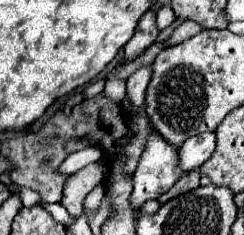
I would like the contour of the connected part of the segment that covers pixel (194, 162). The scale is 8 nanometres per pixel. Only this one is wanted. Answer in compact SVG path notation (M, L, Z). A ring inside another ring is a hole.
M201 133L197 137L189 137L181 149L181 169L183 173L201 167L215 151L215 135L213 133Z

